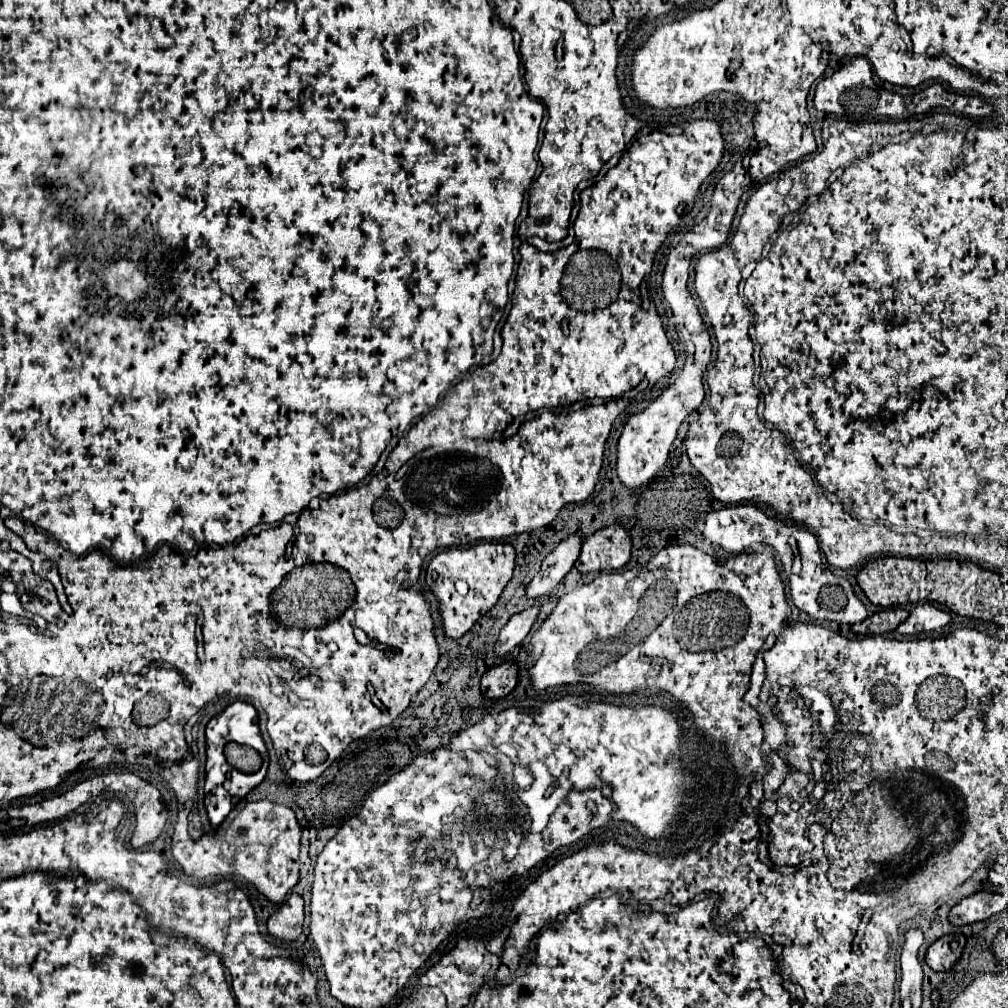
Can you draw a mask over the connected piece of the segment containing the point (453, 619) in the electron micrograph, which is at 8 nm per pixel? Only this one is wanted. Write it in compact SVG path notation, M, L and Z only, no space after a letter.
M481 543L467 549L449 549L431 559L425 579L441 603L441 617L447 637L463 637L477 623L477 619L497 603L501 591L513 577L513 567L515 549L509 543Z

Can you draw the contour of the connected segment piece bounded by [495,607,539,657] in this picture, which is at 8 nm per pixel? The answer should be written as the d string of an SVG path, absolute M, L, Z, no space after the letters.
M531 607L531 609L525 609L521 613L515 613L509 619L509 623L499 633L499 639L497 639L497 645L495 645L495 653L499 657L509 655L509 651L513 647L517 647L527 637L527 633L531 631L537 615L539 615L539 607Z

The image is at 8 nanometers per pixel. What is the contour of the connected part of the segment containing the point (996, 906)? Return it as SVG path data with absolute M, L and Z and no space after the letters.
M977 891L977 893L961 899L949 911L949 921L953 925L969 925L969 923L975 923L975 921L989 919L991 915L1003 911L1005 907L1007 907L1007 901L1001 893Z

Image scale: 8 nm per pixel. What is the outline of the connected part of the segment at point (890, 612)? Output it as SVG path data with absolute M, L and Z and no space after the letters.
M901 607L895 609L881 609L879 613L869 615L865 621L853 625L853 633L857 635L881 635L887 631L893 631L899 623L907 619L907 611Z

